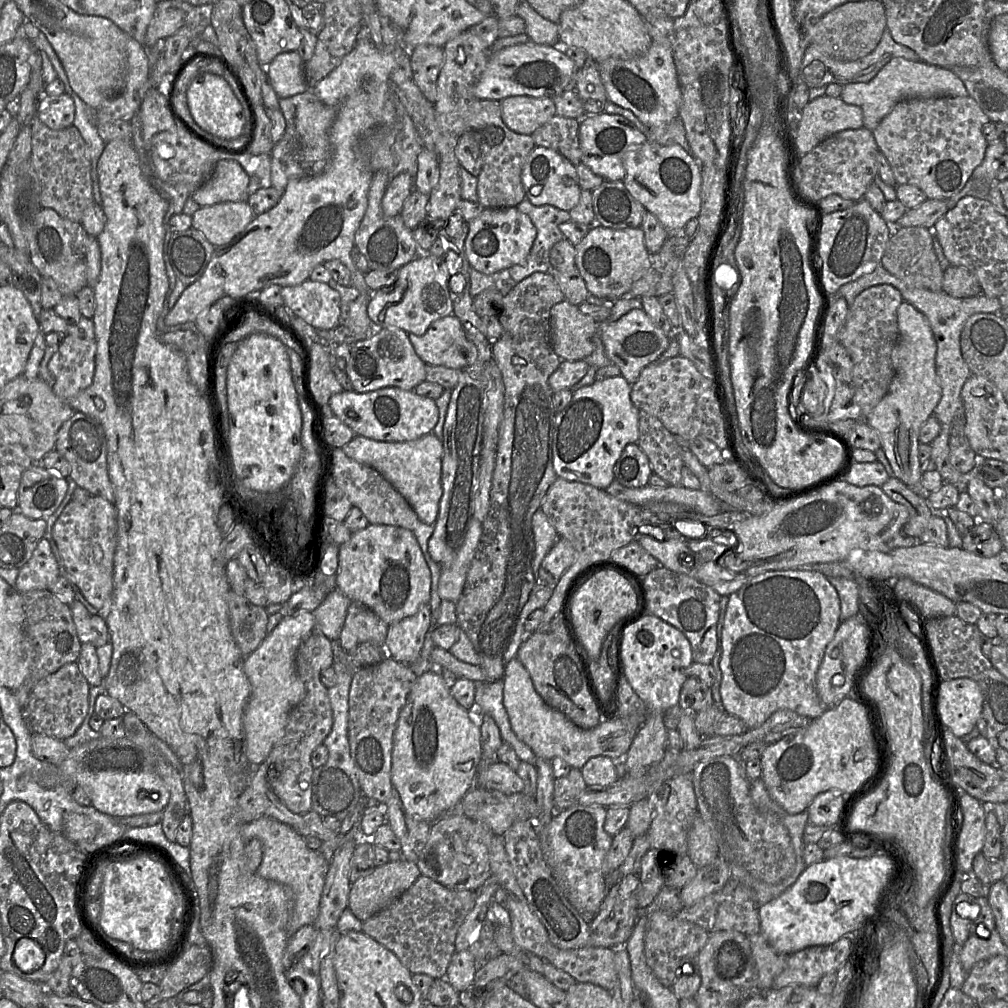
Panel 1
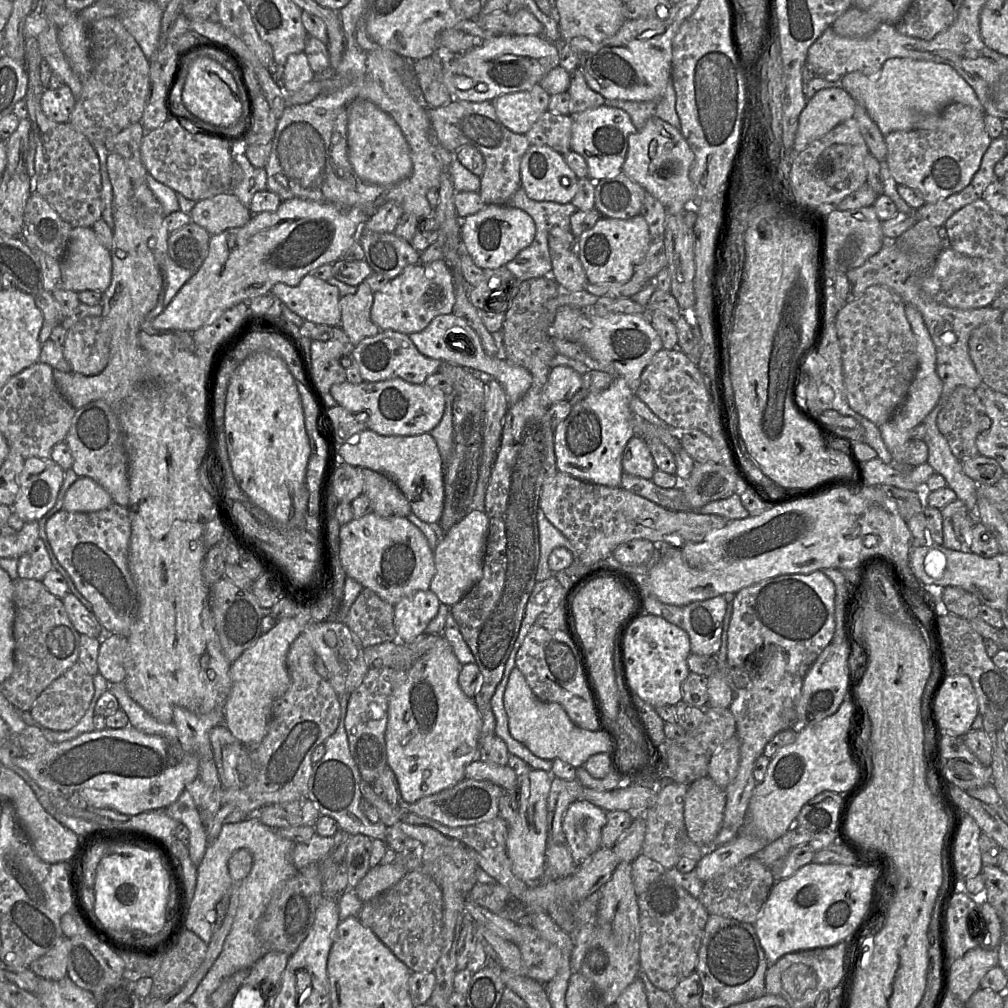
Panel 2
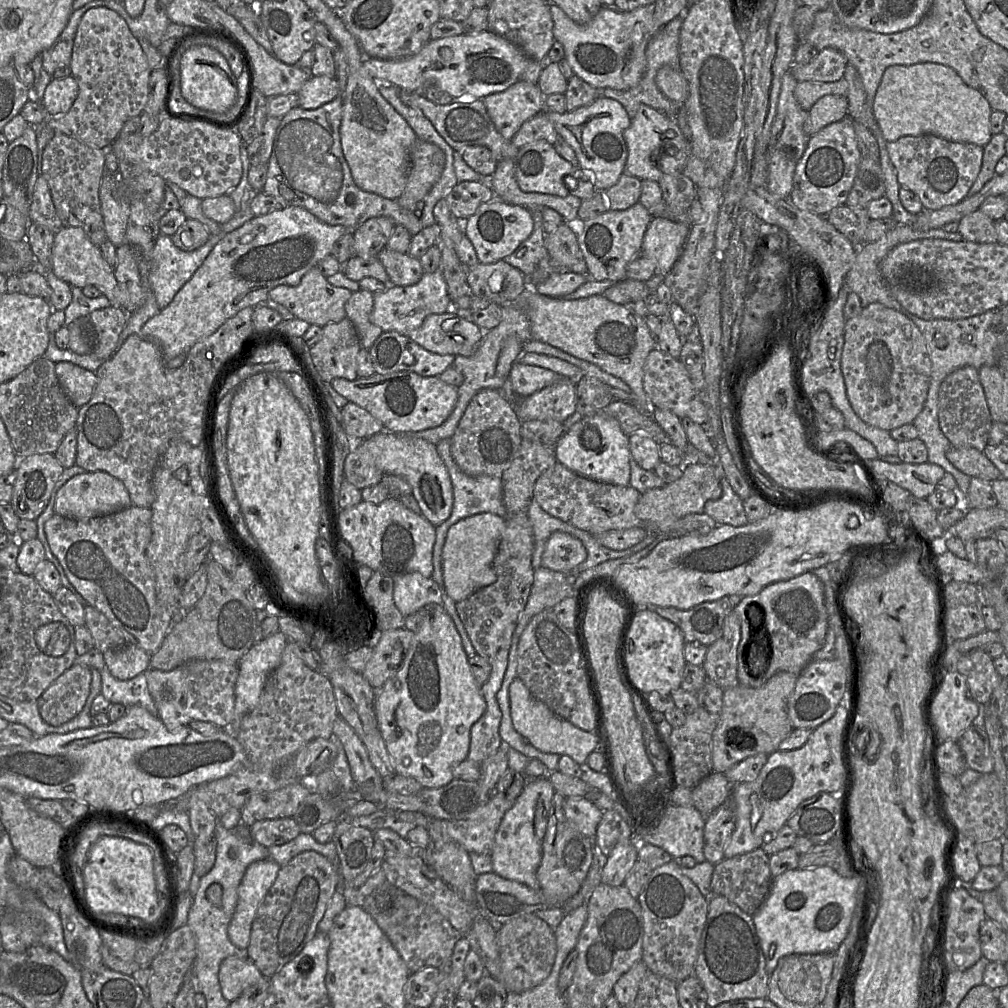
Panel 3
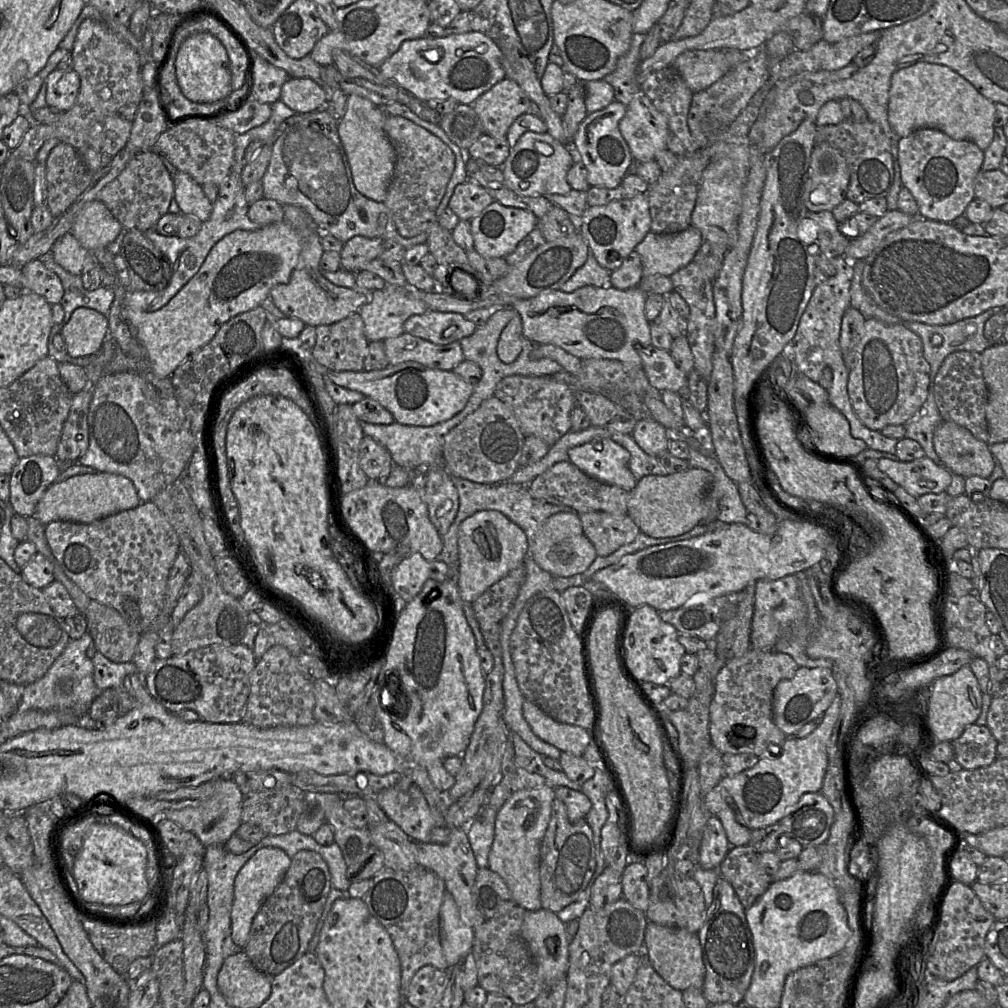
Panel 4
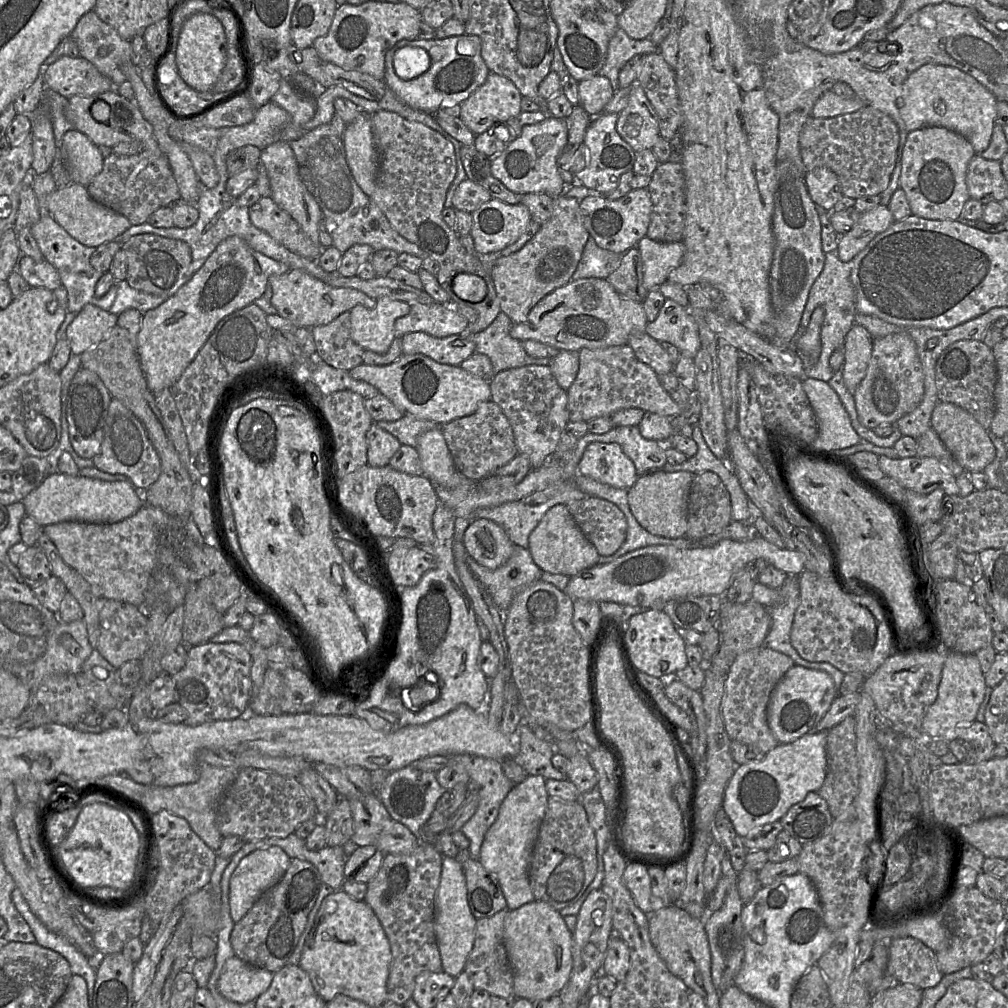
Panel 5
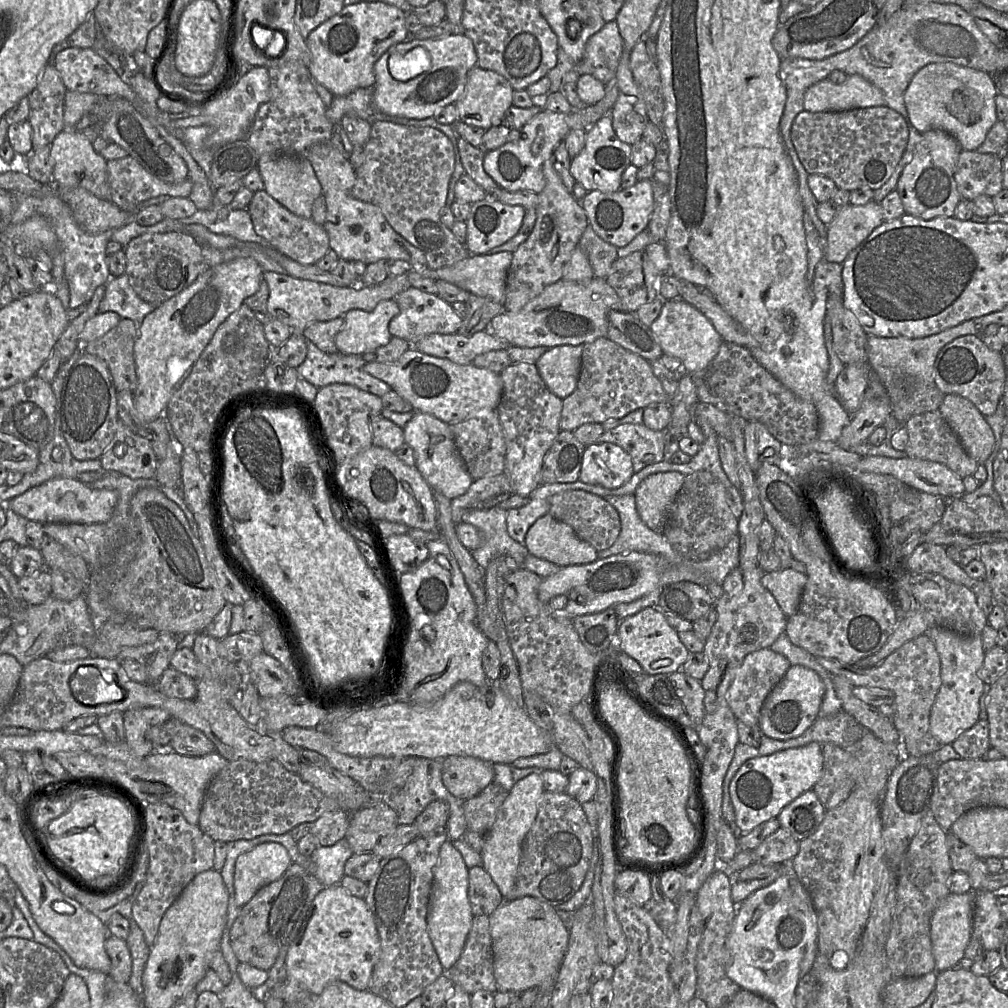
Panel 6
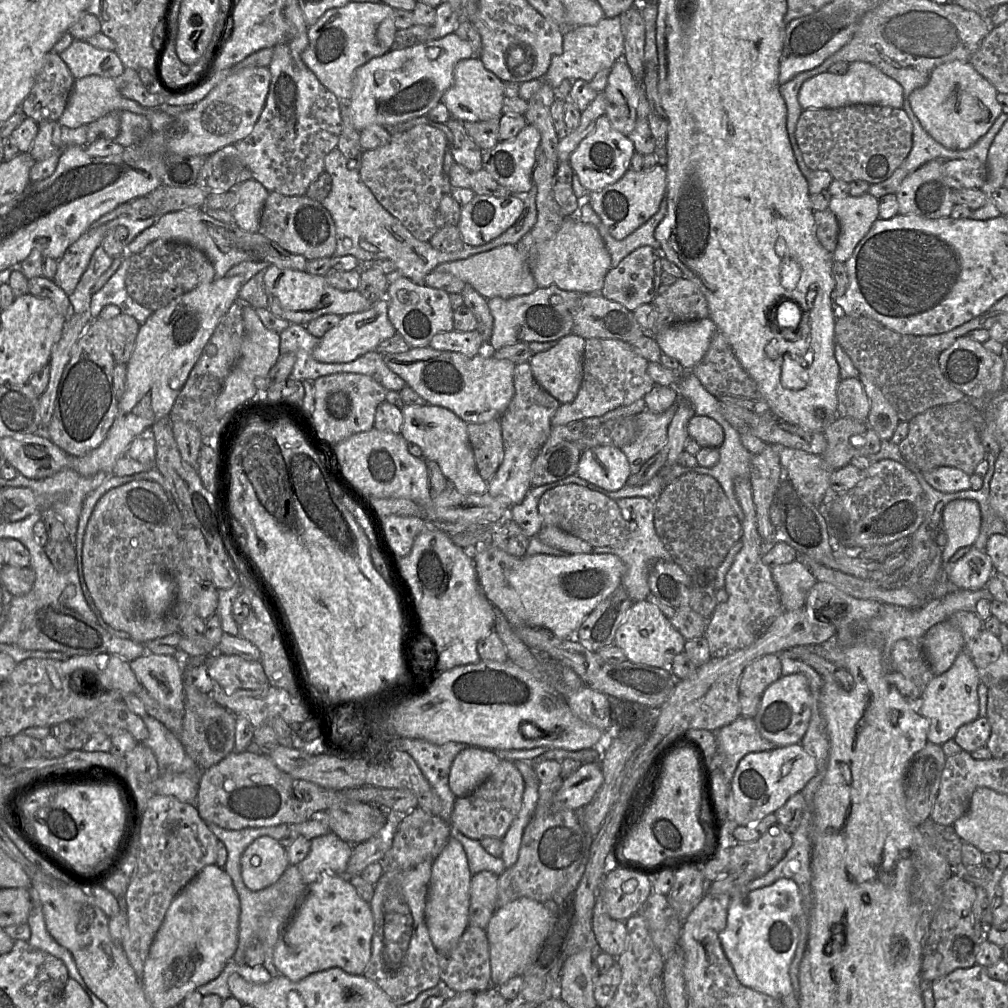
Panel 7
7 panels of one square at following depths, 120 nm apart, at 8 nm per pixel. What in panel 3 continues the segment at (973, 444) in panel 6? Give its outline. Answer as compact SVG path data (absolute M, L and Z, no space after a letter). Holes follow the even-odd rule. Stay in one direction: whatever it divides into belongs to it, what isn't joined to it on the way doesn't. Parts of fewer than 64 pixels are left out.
M952 446L947 451L946 457L958 470L970 477L977 477L987 482L1003 478L994 463L978 449Z

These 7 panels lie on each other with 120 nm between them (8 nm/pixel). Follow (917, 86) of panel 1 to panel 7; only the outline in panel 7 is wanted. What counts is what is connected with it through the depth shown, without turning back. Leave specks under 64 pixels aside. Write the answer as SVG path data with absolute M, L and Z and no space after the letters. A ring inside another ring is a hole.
M954 60L933 69L929 81L915 89L909 97L910 106L925 131L938 143L952 150L963 150L973 146L985 135L1002 113L997 101L998 91L968 61Z

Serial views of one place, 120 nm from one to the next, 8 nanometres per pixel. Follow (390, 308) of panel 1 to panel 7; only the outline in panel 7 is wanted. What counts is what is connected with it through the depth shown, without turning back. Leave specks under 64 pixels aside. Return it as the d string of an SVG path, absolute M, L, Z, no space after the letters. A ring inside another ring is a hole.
M381 298L368 310L342 316L339 324L327 331L320 339L312 352L313 358L322 363L347 363L367 352L375 351L382 341L397 333L389 321L388 308L388 299Z

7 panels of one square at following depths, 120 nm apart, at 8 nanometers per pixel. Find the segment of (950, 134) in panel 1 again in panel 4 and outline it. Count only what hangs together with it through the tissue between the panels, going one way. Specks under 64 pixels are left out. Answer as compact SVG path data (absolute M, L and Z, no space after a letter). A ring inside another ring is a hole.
M921 128L898 142L898 162L901 182L915 198L919 215L939 222L951 223L964 215L968 204L975 198L974 181L982 169L984 151L970 140L954 140L944 132L933 128Z

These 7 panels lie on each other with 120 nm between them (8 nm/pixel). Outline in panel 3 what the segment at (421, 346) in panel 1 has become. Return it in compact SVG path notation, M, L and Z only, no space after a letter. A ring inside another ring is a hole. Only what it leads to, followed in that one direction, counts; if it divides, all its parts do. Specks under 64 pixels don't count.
M453 308L427 316L422 325L408 336L426 350L437 354L471 356L482 340L484 331L469 317L462 317ZM516 361L508 375L508 390L518 397L527 397L552 385L561 377L549 369Z

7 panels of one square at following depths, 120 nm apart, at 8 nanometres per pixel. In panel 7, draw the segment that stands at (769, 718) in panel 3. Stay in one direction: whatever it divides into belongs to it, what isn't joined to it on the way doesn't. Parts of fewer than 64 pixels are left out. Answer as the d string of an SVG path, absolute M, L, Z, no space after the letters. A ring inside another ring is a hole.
M766 654L750 662L739 680L739 692L744 696L761 696L782 676L782 664L778 654Z

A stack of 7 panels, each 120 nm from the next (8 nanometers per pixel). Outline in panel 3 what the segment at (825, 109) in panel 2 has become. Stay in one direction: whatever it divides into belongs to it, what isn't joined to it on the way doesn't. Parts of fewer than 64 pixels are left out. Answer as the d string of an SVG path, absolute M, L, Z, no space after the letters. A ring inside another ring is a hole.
M825 95L815 102L808 114L803 130L807 135L815 135L827 125L848 117L848 100L840 95Z

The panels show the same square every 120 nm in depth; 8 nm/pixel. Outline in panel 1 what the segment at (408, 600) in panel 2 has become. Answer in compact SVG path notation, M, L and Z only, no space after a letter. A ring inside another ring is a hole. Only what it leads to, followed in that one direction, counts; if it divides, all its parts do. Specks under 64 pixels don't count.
M423 604L414 615L390 624L384 642L389 657L409 666L415 663L430 628L430 617L429 605Z

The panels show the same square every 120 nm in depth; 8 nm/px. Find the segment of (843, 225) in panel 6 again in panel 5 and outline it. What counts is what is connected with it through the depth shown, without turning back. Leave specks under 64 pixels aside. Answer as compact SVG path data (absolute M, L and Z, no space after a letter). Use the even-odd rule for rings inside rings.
M881 204L862 213L853 228L840 235L837 247L839 259L843 262L852 261L878 234L886 231L894 222L888 207Z

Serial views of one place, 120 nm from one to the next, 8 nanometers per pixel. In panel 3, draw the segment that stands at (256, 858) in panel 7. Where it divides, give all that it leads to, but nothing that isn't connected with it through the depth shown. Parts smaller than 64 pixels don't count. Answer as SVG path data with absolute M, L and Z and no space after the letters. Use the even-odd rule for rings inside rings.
M273 859L251 863L238 888L238 902L228 927L228 937L238 948L249 946L257 910L274 884L281 866Z

